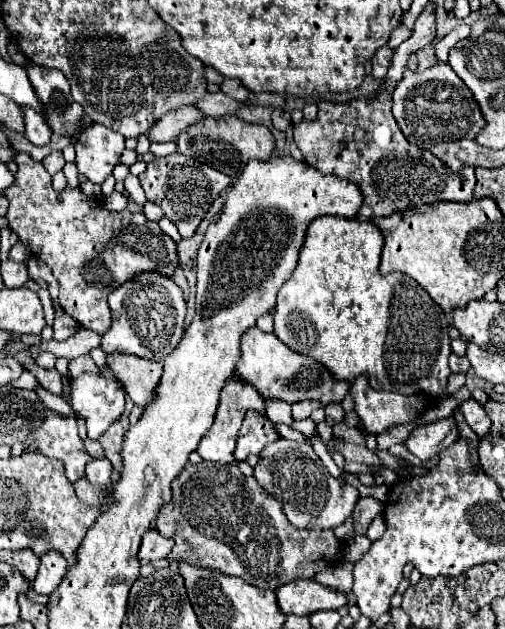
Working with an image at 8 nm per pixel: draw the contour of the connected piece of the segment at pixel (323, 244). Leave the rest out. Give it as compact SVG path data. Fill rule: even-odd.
M321 216L317 220L313 220L307 228L307 234L305 234L305 242L303 242L303 248L299 252L299 262L297 262L297 268L293 272L293 276L283 284L279 296L277 296L277 306L275 306L275 312L273 312L273 318L275 318L275 336L285 342L291 350L299 352L299 354L305 354L305 356L311 356L315 358L317 362L325 364L327 368L331 368L335 380L345 380L345 382L353 382L357 376L361 374L371 374L371 386L375 390L385 390L385 392L397 392L397 394L413 394L413 392L431 392L433 396L441 396L445 392L445 386L447 386L447 378L451 374L449 370L449 364L447 364L447 358L451 354L451 348L449 348L449 334L447 334L447 328L449 328L449 322L443 314L443 310L431 300L431 296L413 280L409 278L407 274L403 272L389 272L387 276L383 276L379 272L379 256L381 256L381 250L383 250L383 236L381 236L381 230L373 224L373 222L359 222L359 220L347 220L347 218L339 218L339 216Z

